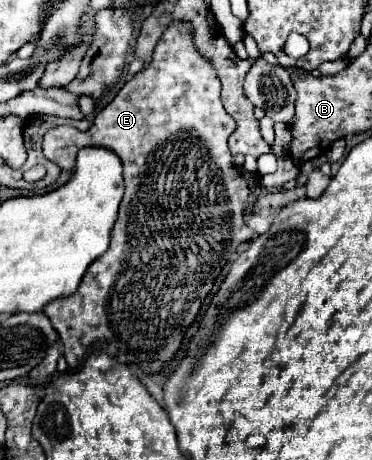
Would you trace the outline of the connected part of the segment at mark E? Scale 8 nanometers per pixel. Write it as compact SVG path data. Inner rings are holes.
M175 21L169 25L169 29L161 35L155 51L153 51L153 57L151 57L151 63L139 71L137 75L133 75L125 87L117 93L117 97L103 109L97 113L95 121L93 121L93 127L85 133L77 131L77 129L71 129L71 127L55 127L55 129L49 129L43 137L43 155L53 161L55 165L59 165L63 171L75 171L75 157L77 157L77 151L83 149L83 147L105 147L105 149L111 149L113 153L119 155L121 163L123 163L123 179L125 179L125 197L119 205L119 215L117 215L117 221L115 221L115 227L111 229L111 243L109 243L109 249L105 251L105 255L101 255L95 263L91 263L91 267L87 269L79 289L69 295L69 297L63 297L63 299L53 299L51 303L47 303L47 307L43 309L43 313L51 319L53 327L57 329L61 341L63 341L63 357L67 359L69 367L71 369L79 369L81 363L83 363L83 357L85 357L85 351L95 343L95 341L117 341L121 345L117 345L117 351L123 351L127 355L127 363L129 365L139 365L139 371L143 373L159 373L167 367L169 361L173 361L173 357L179 353L181 349L181 343L183 343L183 335L185 335L185 329L195 321L195 317L199 315L201 307L203 307L203 301L209 297L209 293L213 291L213 283L217 281L219 273L223 271L223 267L235 257L237 253L237 247L245 241L251 241L253 237L253 231L245 225L243 221L243 215L245 215L245 209L247 207L253 207L259 193L261 193L261 177L257 173L249 173L245 171L243 167L235 167L233 163L233 155L227 147L227 139L229 135L235 131L235 119L223 109L221 105L221 99L219 99L219 93L221 93L221 81L217 77L217 71L211 67L211 61L207 61L195 47L193 43L193 27L189 21ZM121 269L123 269L123 313L121 313L121 305L119 305L119 293L117 293L117 281L121 277Z

